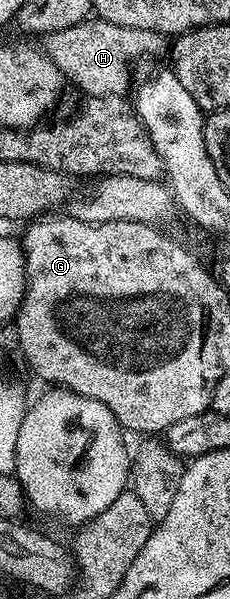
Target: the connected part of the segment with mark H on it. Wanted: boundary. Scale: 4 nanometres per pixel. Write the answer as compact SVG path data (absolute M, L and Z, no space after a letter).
M89 17L75 26L45 36L42 41L42 49L59 65L65 78L74 79L75 83L84 91L83 94L94 97L125 94L130 81L130 63L142 55L158 52L162 43L162 37L155 31L114 25L99 17Z

